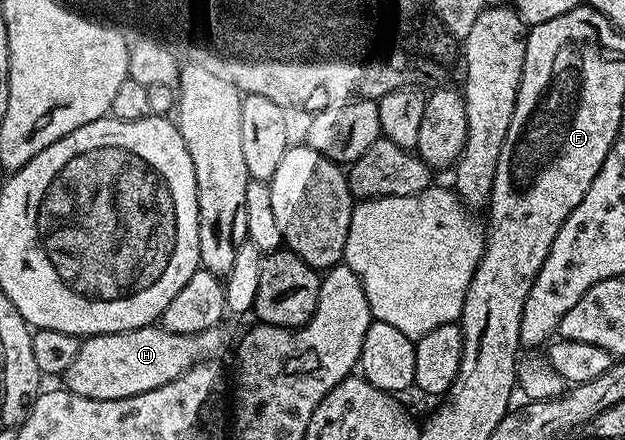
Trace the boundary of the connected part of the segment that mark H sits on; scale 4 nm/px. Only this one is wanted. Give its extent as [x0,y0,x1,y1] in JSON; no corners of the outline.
[64,326,225,400]

